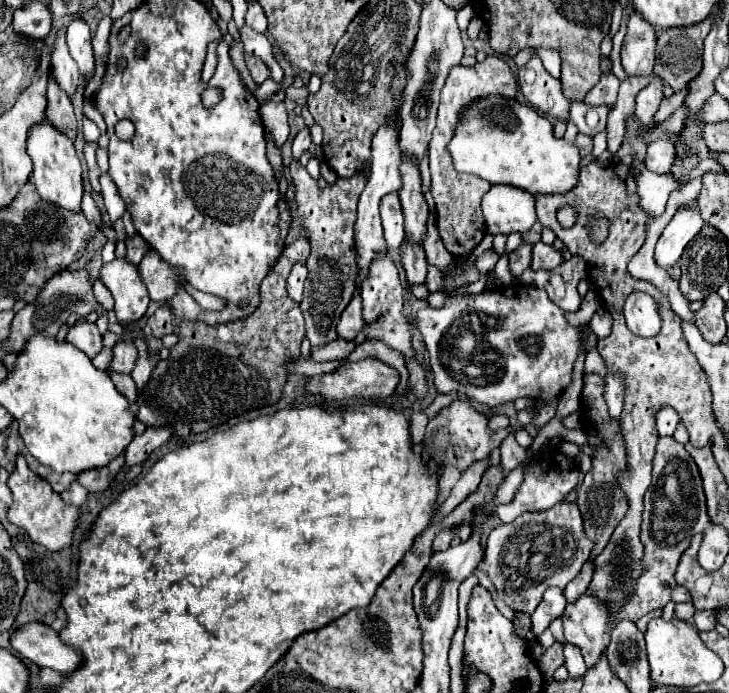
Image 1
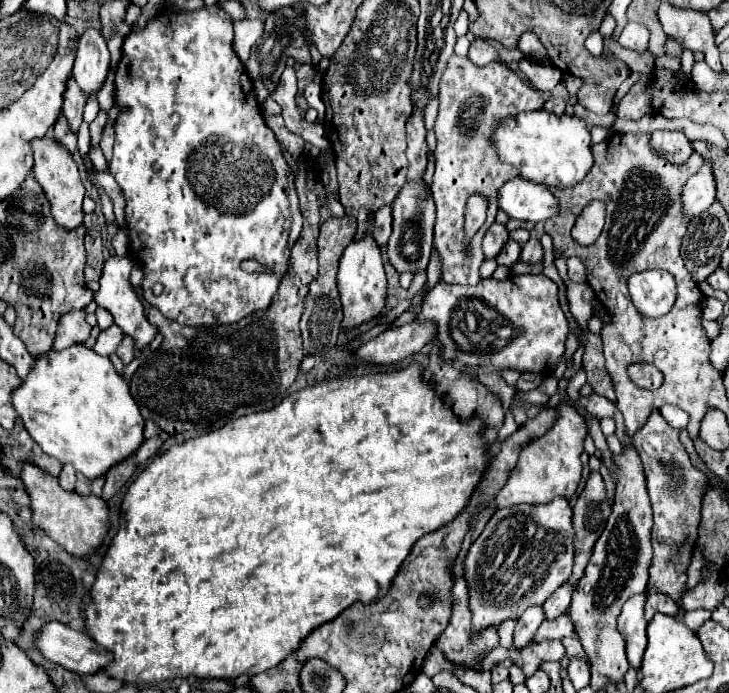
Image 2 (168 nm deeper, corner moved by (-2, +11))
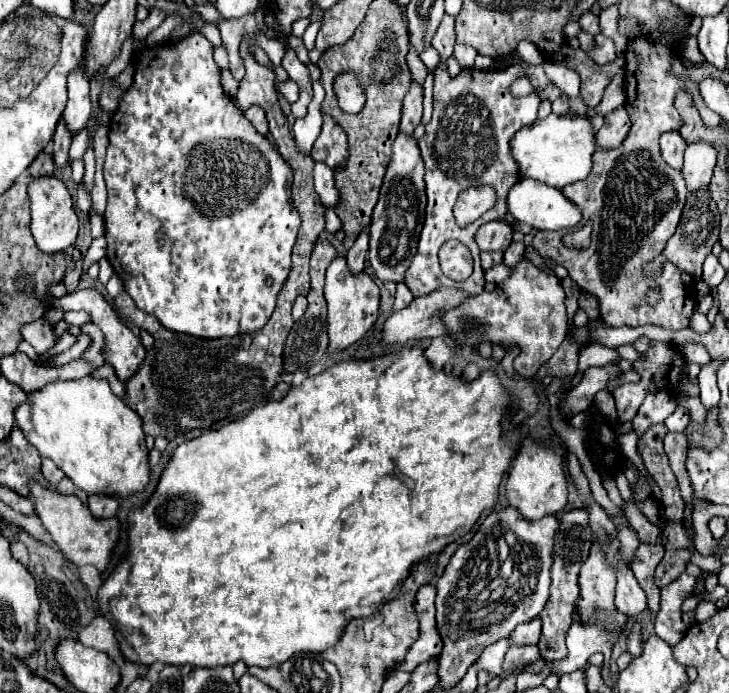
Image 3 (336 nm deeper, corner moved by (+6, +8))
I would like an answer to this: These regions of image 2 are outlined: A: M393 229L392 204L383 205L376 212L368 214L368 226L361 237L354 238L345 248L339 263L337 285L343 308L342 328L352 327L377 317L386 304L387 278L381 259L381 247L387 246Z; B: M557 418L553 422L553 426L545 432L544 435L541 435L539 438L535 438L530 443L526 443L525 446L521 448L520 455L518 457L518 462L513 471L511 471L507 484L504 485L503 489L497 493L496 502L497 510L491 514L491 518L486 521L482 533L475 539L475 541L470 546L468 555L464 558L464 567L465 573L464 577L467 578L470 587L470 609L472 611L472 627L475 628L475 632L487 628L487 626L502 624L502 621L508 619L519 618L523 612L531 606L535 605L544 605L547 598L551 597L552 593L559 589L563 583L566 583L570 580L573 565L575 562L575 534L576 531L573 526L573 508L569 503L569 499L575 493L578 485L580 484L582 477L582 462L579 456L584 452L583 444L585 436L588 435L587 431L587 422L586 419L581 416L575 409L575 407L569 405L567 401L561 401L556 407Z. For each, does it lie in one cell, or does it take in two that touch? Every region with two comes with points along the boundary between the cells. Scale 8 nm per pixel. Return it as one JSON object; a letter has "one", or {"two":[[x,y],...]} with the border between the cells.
{"A":{"two":[[374,212],[373,238],[381,246]]},"B":{"two":[[568,500],[564,496],[555,496],[550,501],[544,503],[521,503],[497,508]]}}

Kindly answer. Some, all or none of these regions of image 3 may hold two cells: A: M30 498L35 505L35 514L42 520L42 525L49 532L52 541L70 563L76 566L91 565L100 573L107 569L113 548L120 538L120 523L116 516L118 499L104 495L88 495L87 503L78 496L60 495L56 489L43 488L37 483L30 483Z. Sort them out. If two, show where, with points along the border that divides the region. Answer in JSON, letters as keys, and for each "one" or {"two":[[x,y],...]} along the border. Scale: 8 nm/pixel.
{"A":{"two":[[86,503],[88,510],[96,518],[115,516]]}}

